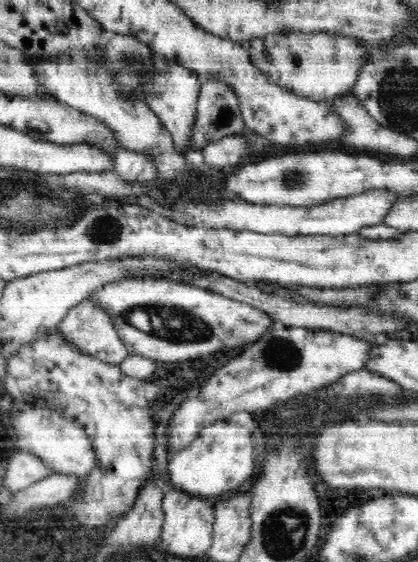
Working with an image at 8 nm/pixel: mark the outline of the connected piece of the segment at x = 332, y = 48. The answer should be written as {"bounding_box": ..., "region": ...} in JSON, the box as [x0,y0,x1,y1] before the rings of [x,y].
{"bounding_box":[239,31,370,104],"region":[[[281,31],[239,43],[248,52],[251,65],[263,73],[267,81],[319,104],[333,102],[343,93],[352,91],[362,68],[370,62],[367,43],[343,34]]]}

